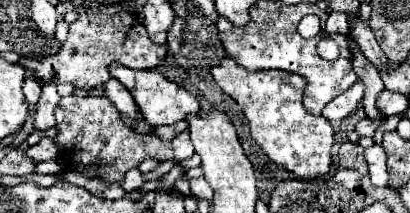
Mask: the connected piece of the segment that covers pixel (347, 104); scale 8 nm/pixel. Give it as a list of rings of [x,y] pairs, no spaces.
[[[357,78],[355,86],[351,86],[351,90],[347,90],[347,92],[341,94],[339,98],[331,100],[331,102],[323,108],[321,116],[327,118],[329,122],[343,120],[345,116],[349,116],[349,114],[357,108],[357,104],[361,102],[361,98],[363,98],[363,82],[359,82],[359,78]]]

